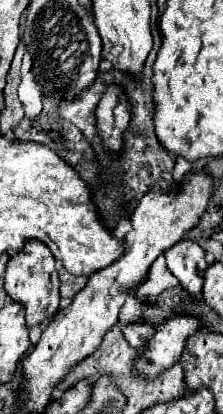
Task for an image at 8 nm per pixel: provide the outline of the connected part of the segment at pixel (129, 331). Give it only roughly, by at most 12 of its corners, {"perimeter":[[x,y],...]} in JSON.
{"perimeter":[[125,324],[121,332],[133,348],[143,350],[153,326]]}

